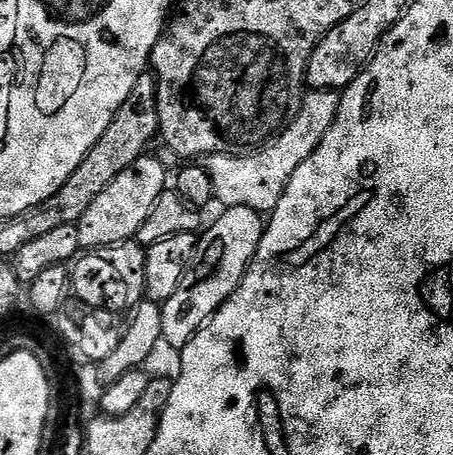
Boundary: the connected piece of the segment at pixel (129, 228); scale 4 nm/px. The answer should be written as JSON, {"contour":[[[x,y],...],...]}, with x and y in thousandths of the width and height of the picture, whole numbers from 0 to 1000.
{"contour":[[[327,336],[294,354],[294,363],[276,371],[276,380],[249,389],[249,398],[241,398],[241,407],[232,407],[232,415],[214,424],[205,451],[188,459],[188,477],[179,477],[170,492],[179,545],[247,543],[296,527],[305,519],[338,451],[347,451],[347,433],[355,433],[355,424],[373,411],[369,367],[355,352],[340,349],[338,341]]]}

